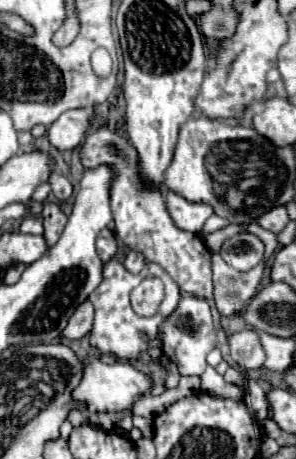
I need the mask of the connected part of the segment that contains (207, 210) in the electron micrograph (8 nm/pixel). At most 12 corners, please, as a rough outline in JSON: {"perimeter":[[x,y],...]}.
{"perimeter":[[171,190],[167,212],[175,226],[199,232],[211,206],[187,202]]}

